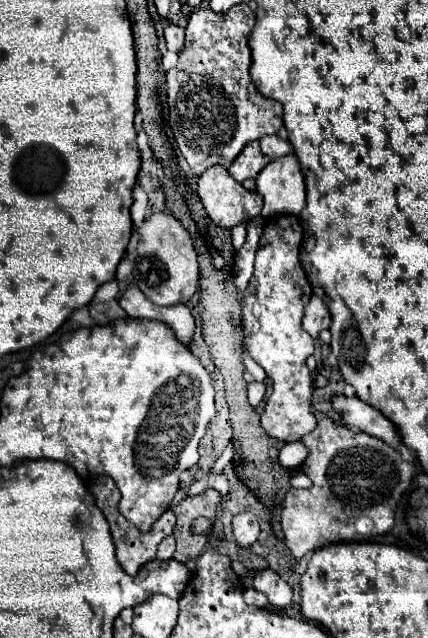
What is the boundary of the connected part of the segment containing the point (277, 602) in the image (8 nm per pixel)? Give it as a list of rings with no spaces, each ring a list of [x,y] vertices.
[[[264,569],[254,579],[254,589],[264,593],[274,607],[290,607],[292,605],[292,587],[272,569]]]

